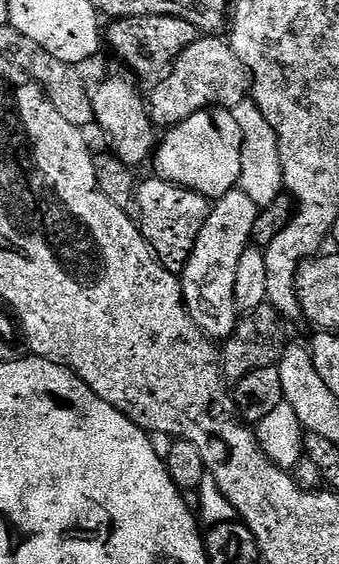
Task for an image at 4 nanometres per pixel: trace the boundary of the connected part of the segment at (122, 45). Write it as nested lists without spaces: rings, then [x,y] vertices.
[[[126,16],[113,19],[109,24],[112,25],[108,28],[108,40],[112,43],[117,58],[148,90],[157,88],[162,83],[173,62],[198,38],[195,26],[173,16]]]

